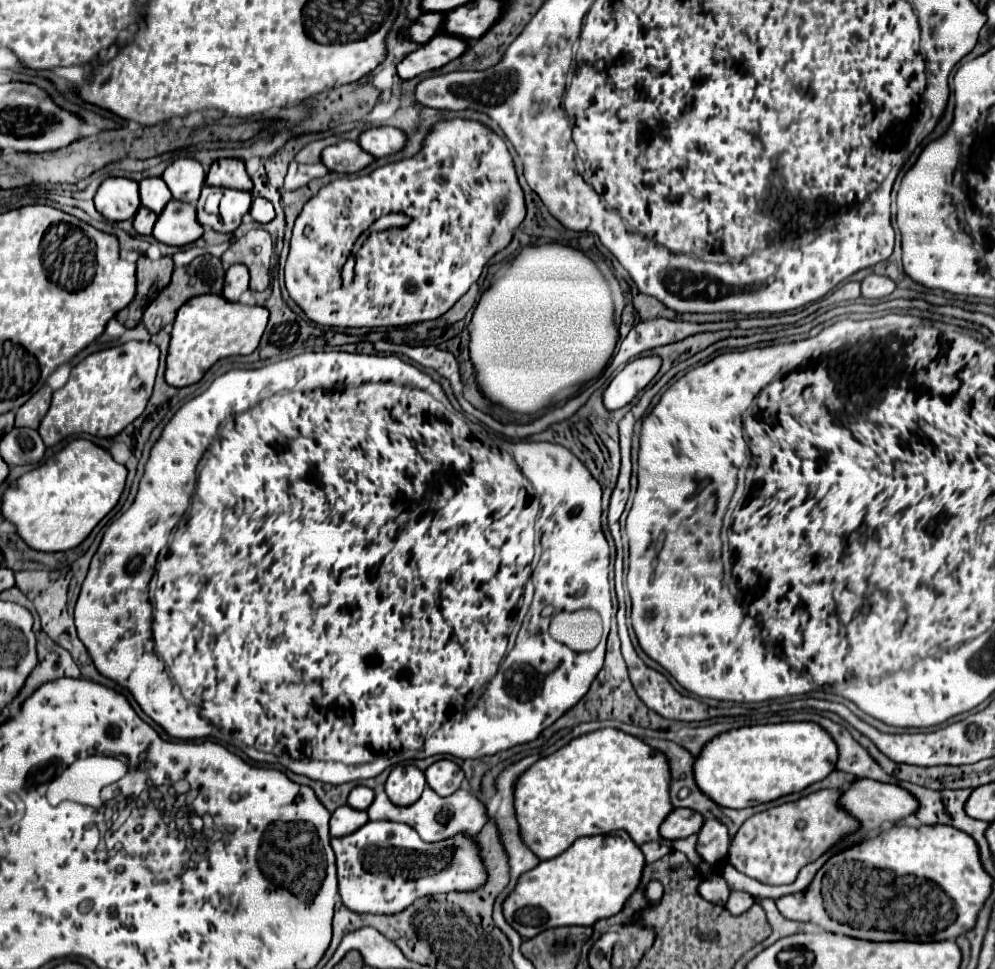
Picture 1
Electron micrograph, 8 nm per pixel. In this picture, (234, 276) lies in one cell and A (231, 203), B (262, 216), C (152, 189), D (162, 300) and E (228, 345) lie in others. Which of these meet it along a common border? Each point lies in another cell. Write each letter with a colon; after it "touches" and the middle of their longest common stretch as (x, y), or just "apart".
A: apart
B: apart
C: apart
D: touches (224, 280)
E: touches (228, 299)

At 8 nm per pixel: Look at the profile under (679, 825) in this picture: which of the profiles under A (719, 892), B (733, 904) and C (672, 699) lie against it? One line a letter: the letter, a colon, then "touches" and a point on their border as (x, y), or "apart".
A: apart
B: apart
C: apart

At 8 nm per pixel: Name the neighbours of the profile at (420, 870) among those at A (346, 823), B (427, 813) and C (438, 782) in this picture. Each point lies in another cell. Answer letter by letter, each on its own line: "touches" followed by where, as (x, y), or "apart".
A: touches (351, 832)
B: touches (419, 834)
C: apart

